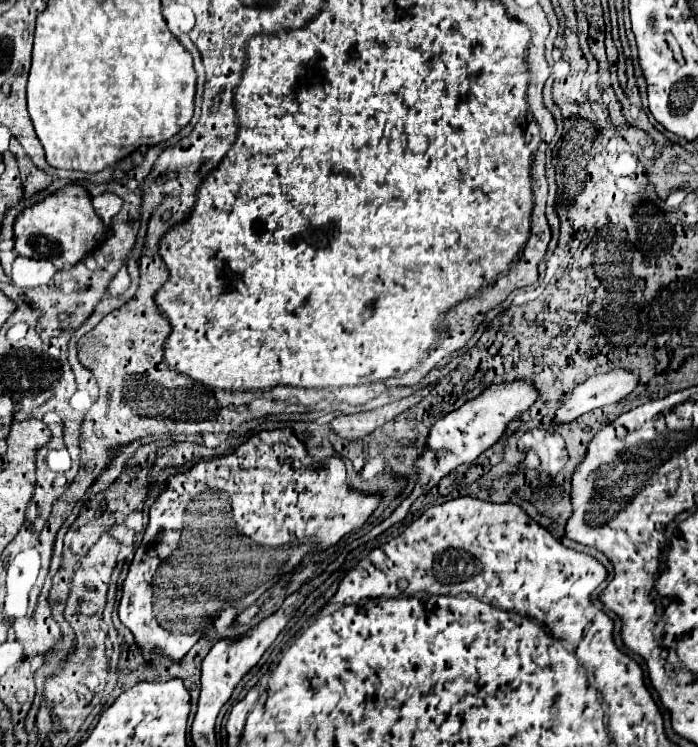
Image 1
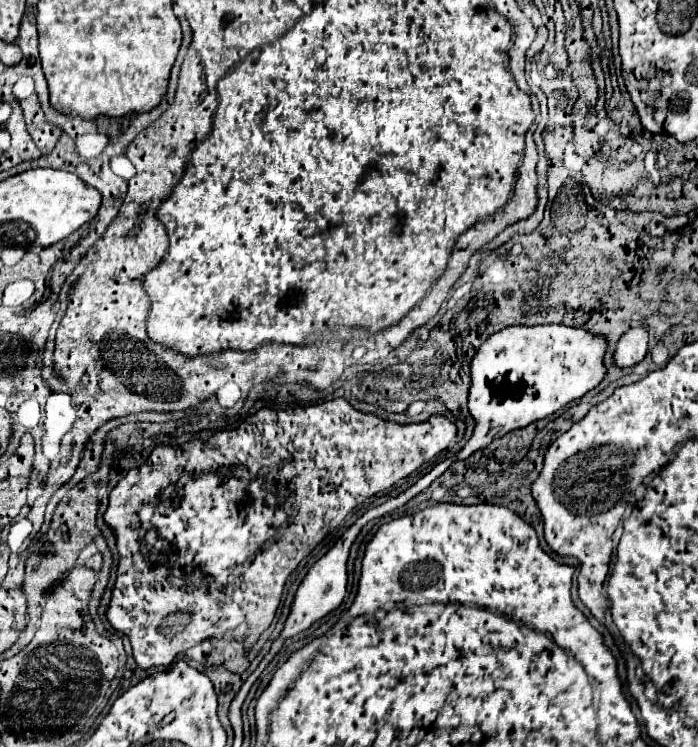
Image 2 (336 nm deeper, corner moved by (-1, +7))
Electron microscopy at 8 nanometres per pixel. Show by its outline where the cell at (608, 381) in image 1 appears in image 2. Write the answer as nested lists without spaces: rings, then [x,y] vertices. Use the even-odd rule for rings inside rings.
[[[630,328],[618,342],[616,348],[616,364],[618,366],[634,366],[638,364],[648,350],[648,332],[644,328]]]

